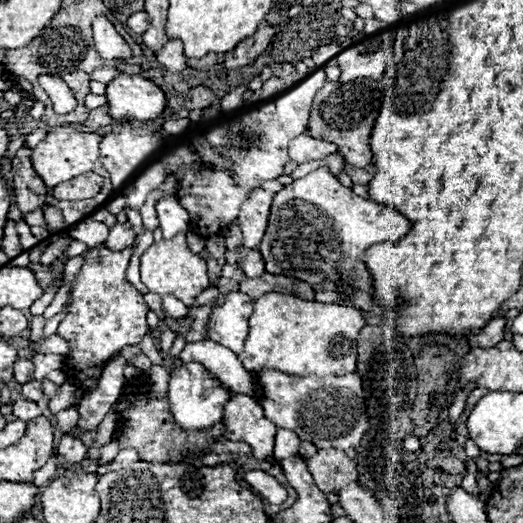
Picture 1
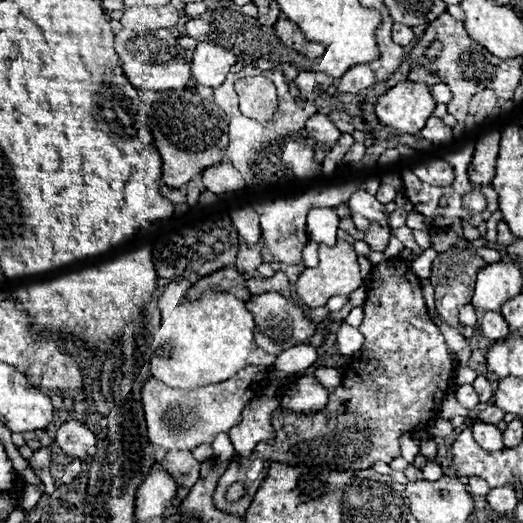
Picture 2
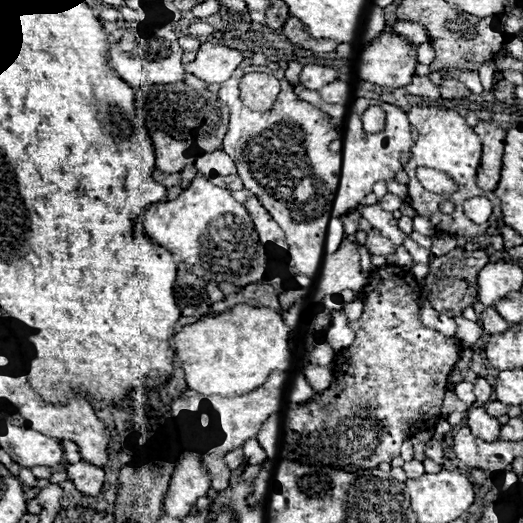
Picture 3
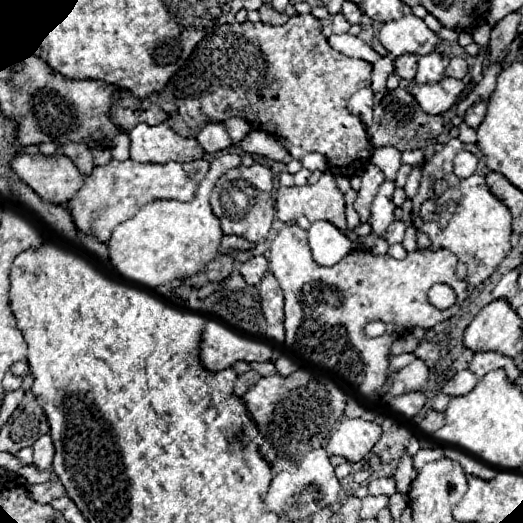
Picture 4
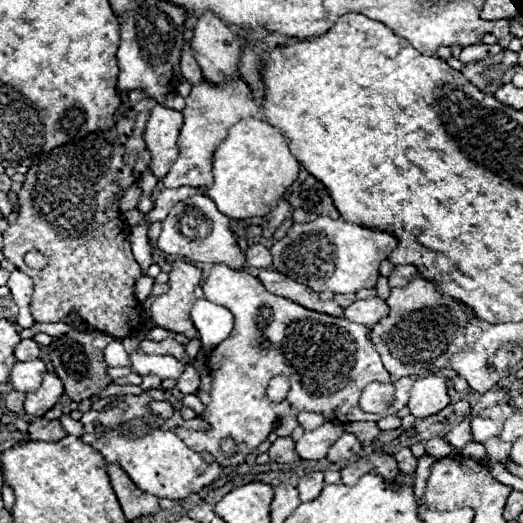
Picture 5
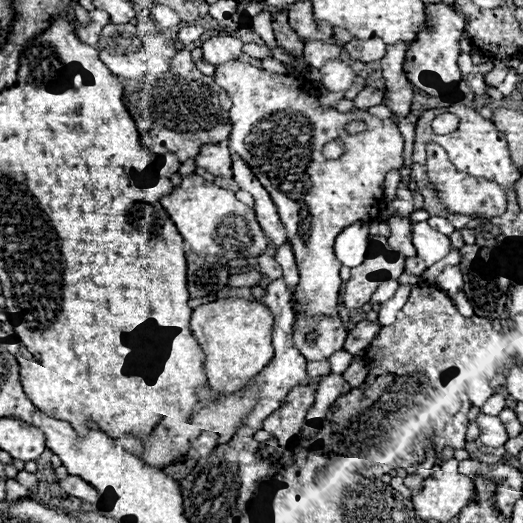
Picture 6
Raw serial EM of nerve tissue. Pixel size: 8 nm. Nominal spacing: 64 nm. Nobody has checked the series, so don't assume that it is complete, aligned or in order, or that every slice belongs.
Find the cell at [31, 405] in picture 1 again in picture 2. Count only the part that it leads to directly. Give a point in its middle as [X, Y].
[492, 415]

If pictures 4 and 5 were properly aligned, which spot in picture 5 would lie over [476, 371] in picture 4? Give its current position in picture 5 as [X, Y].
[294, 501]

